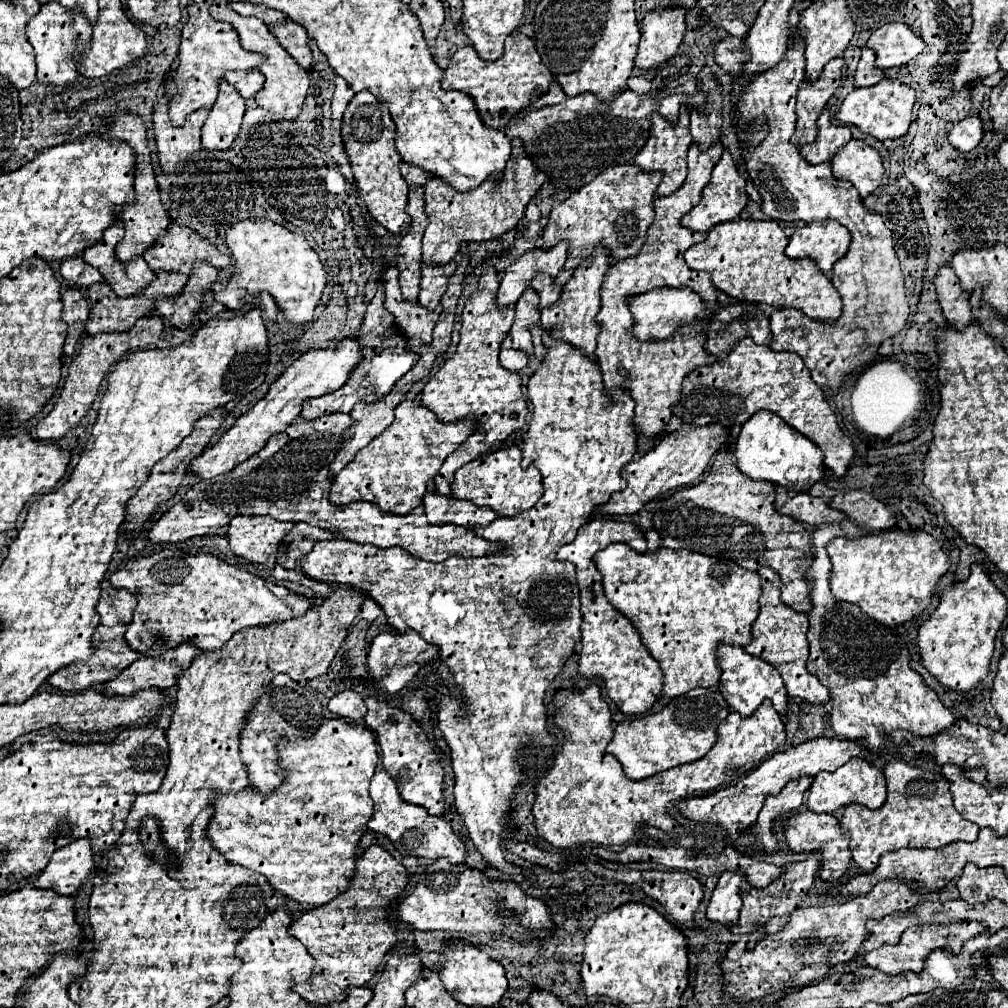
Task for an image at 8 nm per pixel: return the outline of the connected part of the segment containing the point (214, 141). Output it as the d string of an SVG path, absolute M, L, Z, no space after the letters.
M220 80L218 90L218 98L202 126L202 146L206 150L228 150L238 136L244 116L244 98L236 88Z

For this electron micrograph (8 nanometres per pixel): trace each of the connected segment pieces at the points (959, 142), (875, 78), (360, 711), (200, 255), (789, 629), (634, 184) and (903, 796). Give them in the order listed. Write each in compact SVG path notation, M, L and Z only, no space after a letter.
M968 116L952 128L952 132L948 134L948 140L960 152L970 152L980 144L982 136L984 136L982 120L978 116Z
M870 48L862 50L858 68L856 68L856 86L874 86L876 82L880 82L884 78L884 72L880 68L874 66L874 52Z
M344 690L340 694L336 694L330 702L328 702L328 710L334 712L340 718L348 718L352 722L360 722L366 714L366 704L364 700L352 692L352 690Z
M174 220L166 228L166 232L162 232L156 242L142 254L142 258L154 272L168 270L188 274L192 262L196 260L206 260L218 270L230 266L230 258L226 254L218 252L216 246L206 242L200 234L186 226L180 226Z
M762 566L758 570L760 574L760 584L762 584L762 596L760 596L760 616L754 622L752 628L752 642L744 646L744 650L752 656L758 656L760 660L766 660L772 664L786 686L786 692L792 698L800 698L808 704L826 704L830 700L828 690L816 680L816 676L808 674L806 670L806 660L808 660L808 616L804 612L796 612L790 606L786 606L780 600L780 576L770 568Z
M616 164L600 172L600 176L582 186L568 200L556 202L542 234L542 248L550 248L562 240L566 240L570 248L566 266L562 268L560 276L554 278L554 282L562 286L572 276L574 268L586 260L600 242L606 242L606 246L612 250L612 260L624 260L638 254L644 244L646 230L654 220L652 200L660 180L662 172L644 172L636 164Z
M892 758L884 766L888 798L876 808L864 808L860 804L850 804L842 814L842 828L850 832L850 850L854 854L854 862L860 870L872 872L876 868L878 858L888 850L900 848L942 848L950 842L974 842L980 828L968 820L964 820L954 804L950 784L944 776L940 776L938 766L928 764L904 764L902 758Z

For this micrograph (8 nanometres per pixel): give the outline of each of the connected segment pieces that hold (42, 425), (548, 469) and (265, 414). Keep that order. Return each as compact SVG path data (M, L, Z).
M146 316L146 318L140 318L130 330L116 333L100 333L96 336L86 336L82 340L82 346L80 346L80 354L70 362L70 370L68 370L68 378L62 386L62 392L52 408L52 412L42 418L36 426L36 434L38 434L38 440L58 440L62 438L70 428L76 428L82 420L82 416L88 412L88 408L92 406L96 394L98 394L98 388L100 388L100 382L108 376L108 372L112 372L112 364L118 364L120 358L124 358L126 354L134 352L136 348L148 348L152 346L160 334L162 334L162 318L160 316Z
M548 332L542 336L542 342L546 346L546 356L540 364L540 368L532 374L530 382L528 382L528 398L534 406L534 412L532 412L532 422L530 422L530 428L528 432L524 434L524 442L522 442L522 452L524 456L540 470L542 474L542 483L544 493L542 498L536 502L534 508L530 508L528 512L522 512L520 516L514 516L512 520L492 520L488 526L480 526L480 528L472 528L476 536L484 538L484 540L490 540L490 542L504 542L504 552L494 552L494 554L488 554L488 556L480 556L480 558L460 558L460 556L450 556L448 560L444 562L438 562L438 564L432 564L432 562L426 562L426 560L420 560L420 558L414 558L414 556L408 556L408 552L404 552L402 548L394 546L394 548L388 548L388 550L380 550L372 544L356 544L356 542L350 542L350 540L342 540L342 538L332 538L332 540L318 540L312 548L310 554L306 554L302 560L300 560L300 566L304 570L304 574L312 580L318 580L318 582L330 582L330 584L346 584L346 586L352 586L352 588L360 588L364 594L370 594L378 604L380 608L384 610L388 622L398 630L398 632L404 632L408 628L416 630L426 642L432 642L432 644L438 644L440 646L440 658L446 662L446 666L452 670L454 674L454 680L456 684L462 688L462 700L464 704L458 704L454 698L450 696L438 696L438 702L440 702L440 724L438 728L442 730L450 750L452 750L452 768L454 768L454 798L456 798L456 810L458 814L462 816L464 820L464 826L468 830L468 836L470 840L474 842L474 846L478 848L478 852L484 856L484 860L494 866L496 870L504 872L504 874L518 874L520 868L518 866L512 866L508 864L502 854L502 838L504 838L504 828L510 824L508 816L510 816L510 800L514 796L514 788L516 784L522 780L522 772L520 772L520 766L518 762L514 760L514 754L522 748L524 742L528 744L534 744L540 754L538 754L538 772L544 772L544 760L548 754L552 754L552 746L554 746L554 738L548 734L546 730L546 706L544 706L544 694L546 694L546 688L548 684L556 678L556 674L562 670L568 654L574 652L574 646L576 642L580 640L580 624L582 624L582 614L580 614L580 590L578 590L578 582L576 582L576 570L572 564L566 564L566 562L560 562L556 558L556 552L560 550L560 546L572 542L576 538L576 532L578 528L590 518L592 510L600 504L606 504L606 500L612 496L612 492L620 492L624 490L624 484L626 480L620 476L620 470L632 460L632 456L636 454L636 428L634 428L634 400L632 396L626 392L626 390L612 390L612 392L606 392L604 388L604 382L602 382L602 372L598 368L598 364L594 360L590 360L584 352L580 352L576 346L568 344L568 342L562 342L562 340L556 340L552 338Z
M344 338L334 348L308 350L306 354L302 354L298 360L294 360L284 370L284 374L270 386L266 396L254 404L252 410L248 410L244 416L240 416L236 420L236 424L228 432L224 432L214 446L206 448L200 456L196 456L190 462L190 466L188 466L190 472L202 480L210 480L214 476L228 474L238 464L242 464L250 456L258 454L266 446L270 436L284 432L284 428L288 428L294 422L294 418L300 414L300 404L304 400L324 396L324 394L330 394L330 392L342 388L350 380L354 366L358 366L362 358L364 358L364 354L362 354L362 346L360 346L358 338Z

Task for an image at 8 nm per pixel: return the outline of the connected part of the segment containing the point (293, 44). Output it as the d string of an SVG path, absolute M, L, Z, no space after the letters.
M286 20L282 24L268 24L270 32L280 40L280 44L286 48L286 52L304 68L310 70L312 66L312 52L308 48L308 34L304 28L292 20Z

